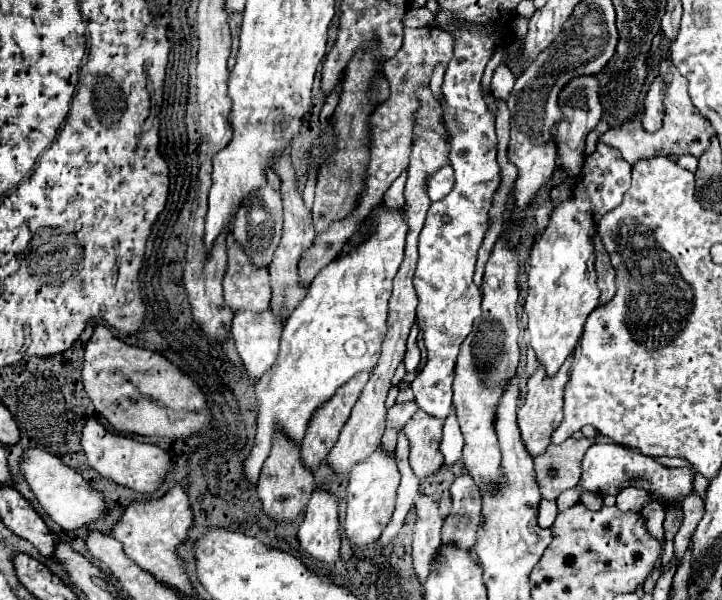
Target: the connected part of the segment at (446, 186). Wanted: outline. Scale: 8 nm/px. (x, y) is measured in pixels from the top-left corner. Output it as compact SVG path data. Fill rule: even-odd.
M442 166L440 170L436 170L436 174L432 174L426 182L426 194L432 202L444 198L450 190L452 190L452 182L454 182L454 174L450 166Z

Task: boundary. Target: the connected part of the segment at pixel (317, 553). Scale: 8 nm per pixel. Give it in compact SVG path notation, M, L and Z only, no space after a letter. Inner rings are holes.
M316 488L298 528L300 546L316 560L334 562L340 550L338 500L328 490Z

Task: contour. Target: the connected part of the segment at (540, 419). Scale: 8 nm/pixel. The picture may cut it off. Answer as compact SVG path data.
M574 354L568 358L568 362L564 362L564 366L552 378L548 378L544 374L544 368L542 366L538 366L534 370L534 374L528 378L528 394L526 394L526 400L524 400L522 408L518 410L518 426L520 426L522 440L524 440L524 444L526 444L526 448L528 448L528 452L532 456L544 452L550 446L552 432L562 422L562 402L564 402L562 396L564 396L564 386L570 380L570 374L568 372L570 372L572 360L574 360Z

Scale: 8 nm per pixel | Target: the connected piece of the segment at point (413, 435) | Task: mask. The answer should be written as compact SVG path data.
M418 410L404 426L410 440L410 466L418 478L434 474L444 464L444 456L440 454L442 428L444 422L424 410Z

